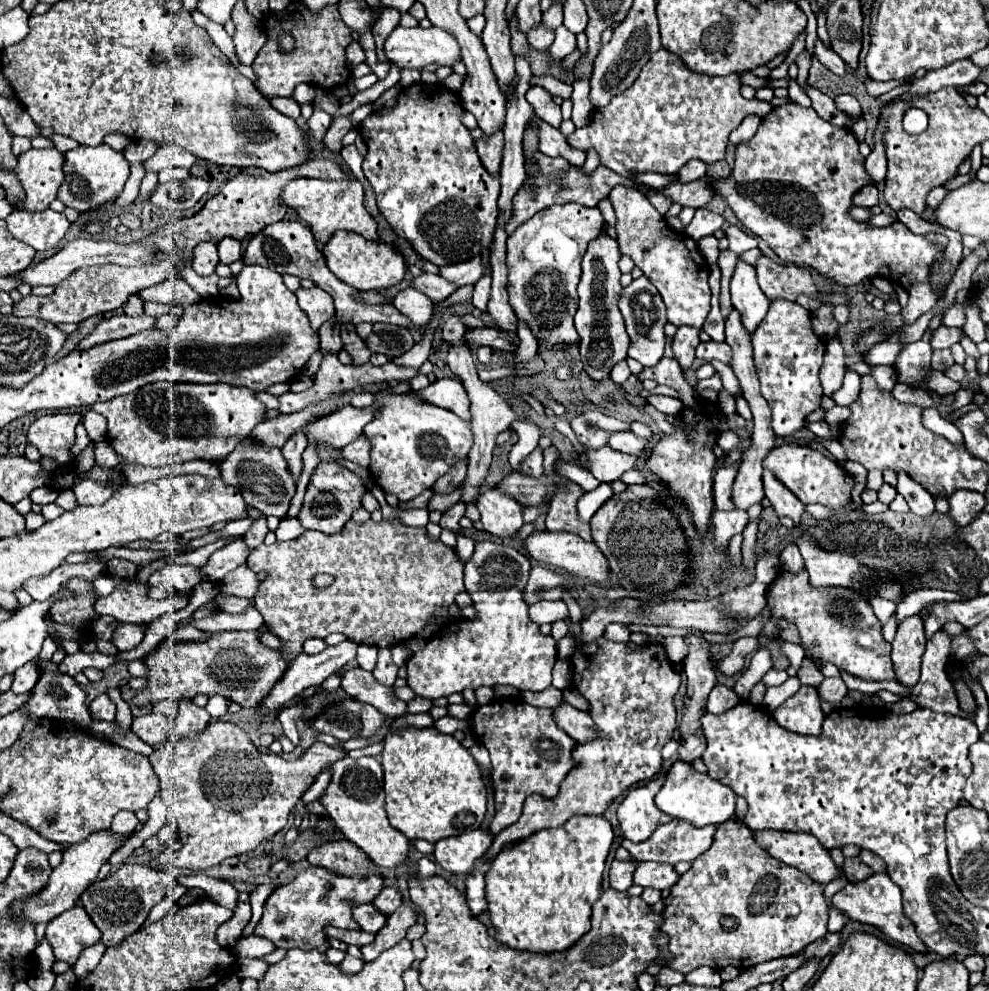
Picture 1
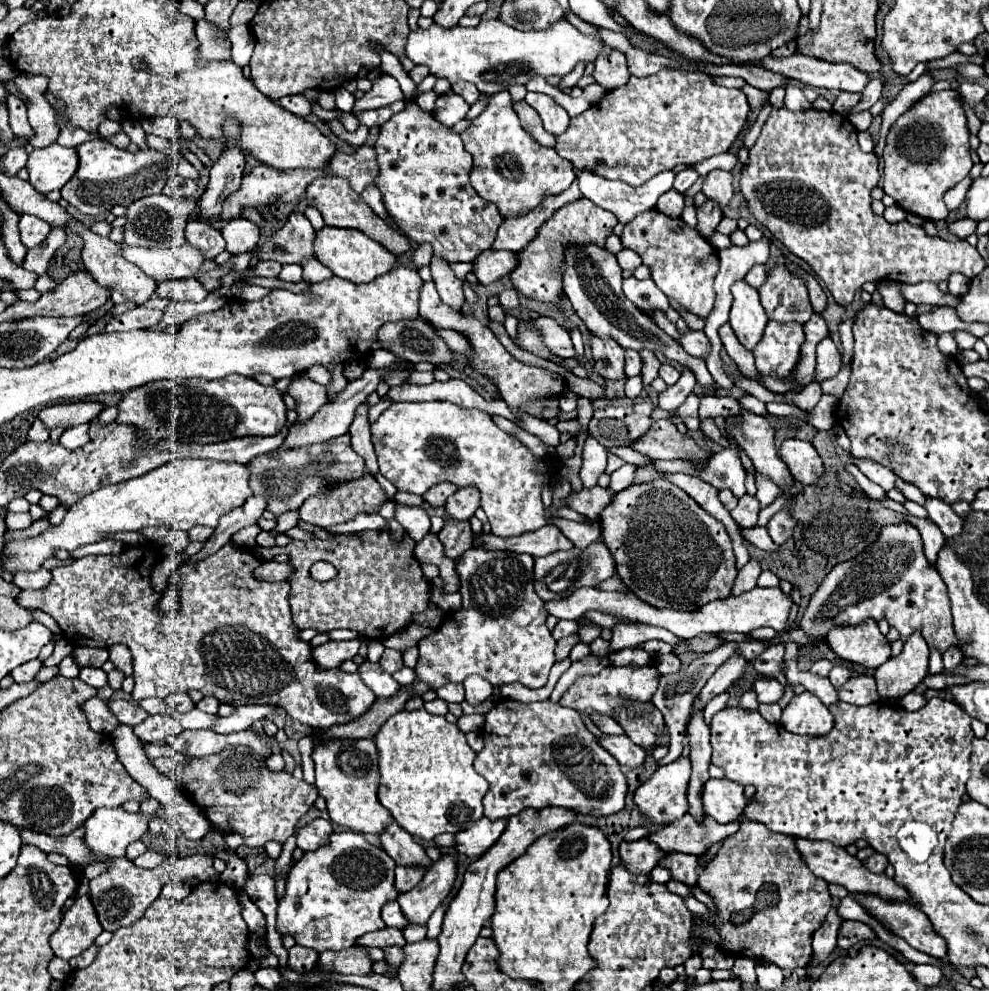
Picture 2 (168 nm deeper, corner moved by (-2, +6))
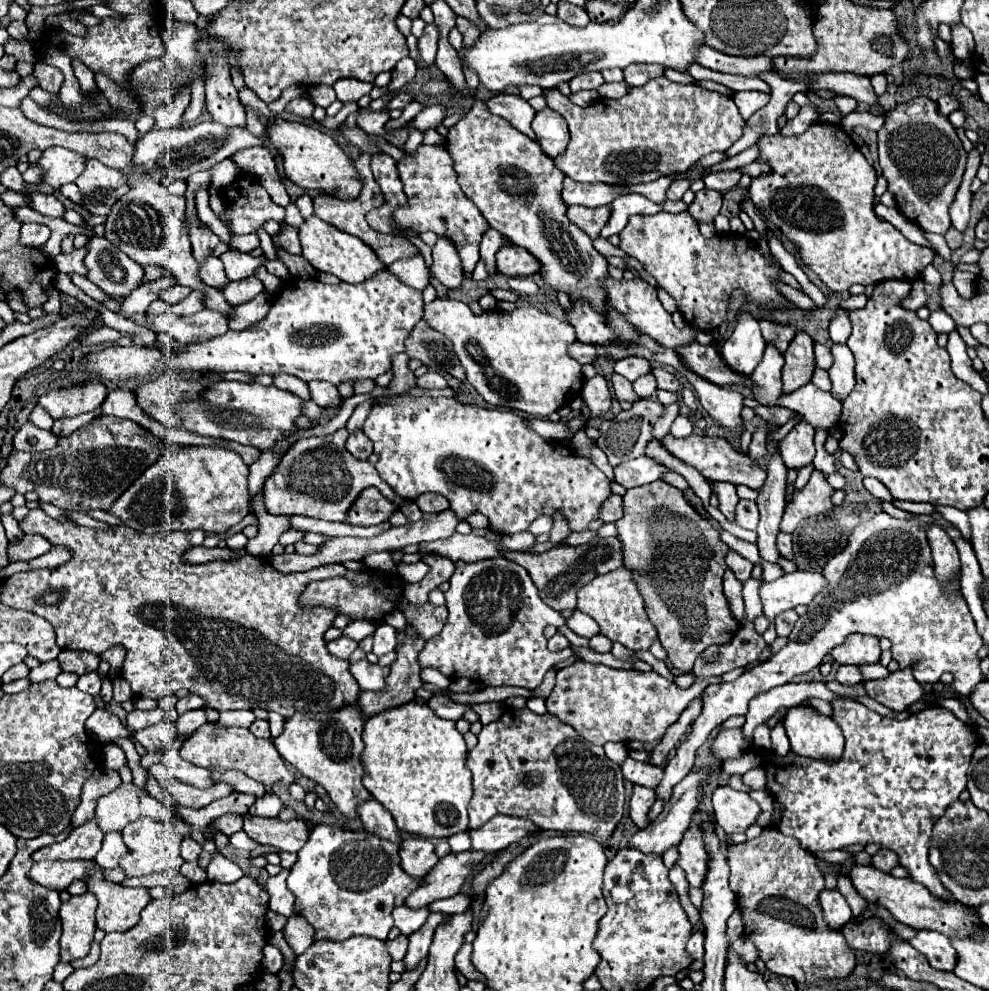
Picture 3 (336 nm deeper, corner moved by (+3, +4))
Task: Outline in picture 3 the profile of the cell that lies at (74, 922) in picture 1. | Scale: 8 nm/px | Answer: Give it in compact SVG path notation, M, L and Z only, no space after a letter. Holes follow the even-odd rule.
M89 891L61 903L59 909L63 925L61 961L69 963L75 959L83 959L89 953L89 947L93 943L93 933L97 929L95 909L97 909L97 899Z

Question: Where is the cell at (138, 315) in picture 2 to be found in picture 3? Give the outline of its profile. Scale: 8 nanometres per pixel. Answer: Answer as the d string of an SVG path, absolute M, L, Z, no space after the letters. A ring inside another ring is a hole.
M203 309L191 317L175 317L171 311L167 311L157 317L147 315L147 319L155 329L171 335L179 345L203 343L207 339L223 335L229 329L227 317L209 309Z

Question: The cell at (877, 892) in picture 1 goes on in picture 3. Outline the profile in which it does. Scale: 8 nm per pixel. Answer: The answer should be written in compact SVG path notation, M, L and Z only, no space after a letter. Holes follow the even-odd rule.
M917 931L917 935L909 941L919 953L927 957L927 961L939 971L953 971L957 965L957 953L949 937L935 931Z

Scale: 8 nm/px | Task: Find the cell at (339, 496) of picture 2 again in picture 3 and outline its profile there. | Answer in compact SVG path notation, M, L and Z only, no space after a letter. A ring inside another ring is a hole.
M367 487L365 491L361 491L357 501L349 509L347 523L363 525L363 527L379 525L387 521L395 511L397 511L397 505L393 505L393 501L383 497L375 487Z

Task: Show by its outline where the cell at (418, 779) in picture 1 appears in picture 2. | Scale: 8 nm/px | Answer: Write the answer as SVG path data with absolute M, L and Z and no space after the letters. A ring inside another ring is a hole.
M426 709L400 711L392 715L374 737L380 753L380 787L378 799L392 813L396 823L410 835L430 841L440 833L458 833L470 829L482 817L482 799L486 795L486 779L476 773L476 753L466 743L466 735L444 717L430 715Z

